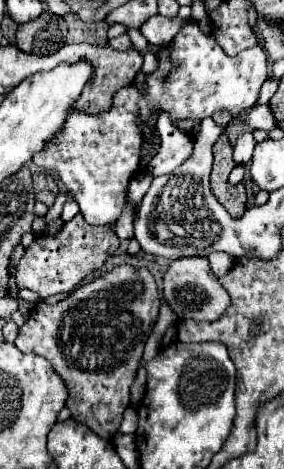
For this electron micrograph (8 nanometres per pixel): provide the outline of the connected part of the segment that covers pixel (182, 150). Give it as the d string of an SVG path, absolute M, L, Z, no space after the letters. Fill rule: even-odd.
M162 112L162 118L158 118L156 128L160 132L162 146L160 146L160 152L148 164L148 172L150 174L164 174L164 172L178 168L188 158L188 154L192 154L194 142L188 134L180 132L178 128L174 128L170 124L168 112Z

